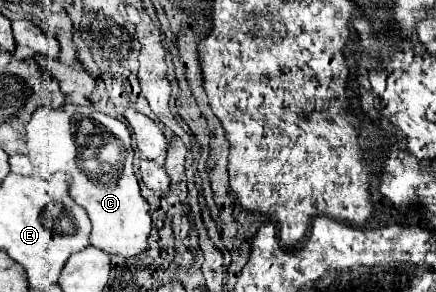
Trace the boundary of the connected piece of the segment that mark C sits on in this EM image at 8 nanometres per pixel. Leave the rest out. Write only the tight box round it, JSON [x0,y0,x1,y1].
[26,105,152,259]

